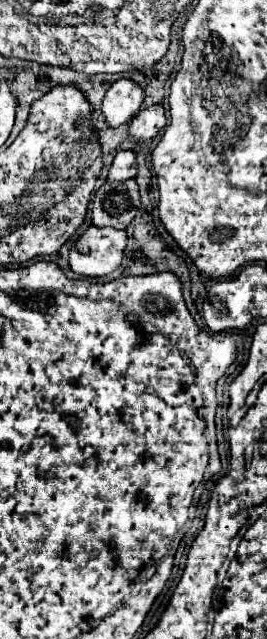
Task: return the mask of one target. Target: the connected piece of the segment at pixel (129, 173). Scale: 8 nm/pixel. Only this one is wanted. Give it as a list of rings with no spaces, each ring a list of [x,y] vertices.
[[[118,152],[110,170],[106,182],[124,182],[136,176],[136,152]]]

